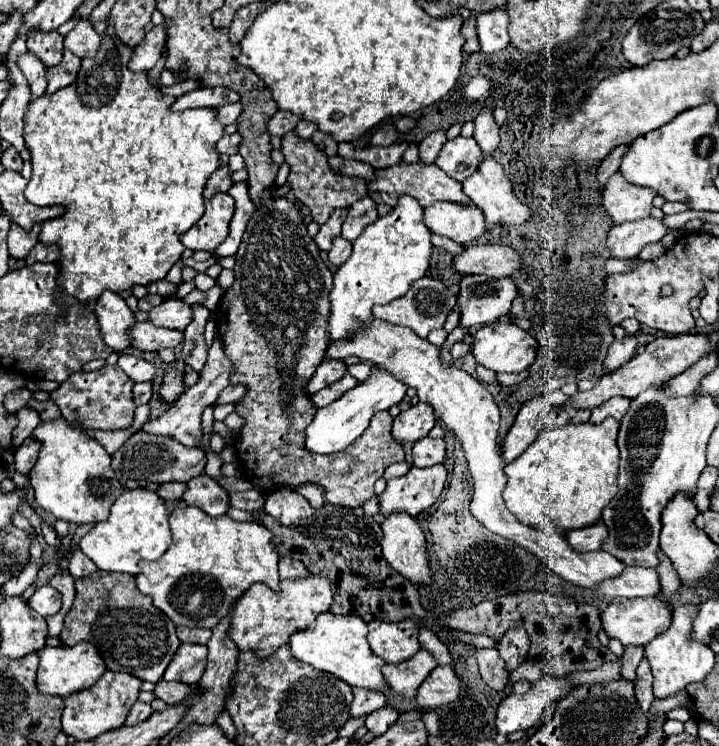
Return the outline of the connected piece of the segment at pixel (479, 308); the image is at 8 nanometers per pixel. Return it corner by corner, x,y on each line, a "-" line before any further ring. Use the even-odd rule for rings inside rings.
469,274
461,278
457,306
461,310
459,326
473,328
499,320
509,314
511,300
517,288
511,278
489,278
483,274

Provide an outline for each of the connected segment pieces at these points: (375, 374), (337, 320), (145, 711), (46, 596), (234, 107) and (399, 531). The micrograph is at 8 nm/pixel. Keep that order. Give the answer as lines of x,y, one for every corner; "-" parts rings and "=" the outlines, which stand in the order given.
371,366
371,374
367,380
363,380
355,388
347,390
333,404
317,410
313,422
305,430
305,436
307,436
305,446
317,454
333,454
333,452
345,450
355,438
359,438
363,434
371,416
377,410
389,410
391,406
399,404
403,400
405,392
407,392
407,384
397,380
397,376
393,372
387,372
381,366
=
407,194
399,196
397,206
393,206
391,212
379,216
361,232
353,242
349,260
333,274
333,290
329,296
331,340
339,340
369,324
373,304
387,304
397,296
403,296
415,280
425,276
433,250
431,234
433,232
423,224
423,206
=
135,702
133,706
131,706
131,710
129,710
129,714
127,714
127,720
125,720
125,724
127,726
133,726
133,724
139,724
141,720
147,720
147,716
151,714
153,710
151,710
151,706
149,704
145,704
145,702
=
39,586
29,598
29,606
41,616
51,616
61,610
61,594
51,586
=
235,102
235,104
225,104
223,108
225,108
225,114
223,114
225,124
237,122
237,118
239,118
239,114
241,114
241,104
239,104
239,102
=
391,512
381,518
383,556
391,568
411,582
431,584
427,566
425,534
419,522
405,512

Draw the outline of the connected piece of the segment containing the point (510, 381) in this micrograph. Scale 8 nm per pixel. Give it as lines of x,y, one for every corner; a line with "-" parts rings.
527,370
525,372
519,372
519,374
499,374
497,378
499,378
499,384
501,386
513,386
513,384
519,384
521,380
525,380
529,374
527,374

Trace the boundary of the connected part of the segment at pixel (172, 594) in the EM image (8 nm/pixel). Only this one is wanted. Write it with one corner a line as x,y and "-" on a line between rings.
185,506
171,512
171,532
173,532
173,544
159,560
141,560
141,572
135,576
135,584
141,590
141,594
151,596
153,604
161,608
175,624
189,626
189,628
213,628
231,608
231,604
255,582
265,582
269,588
277,590
279,586
279,574
277,574
277,562
279,554
271,546
273,534
263,526
255,522
235,522
229,516
211,518
199,508

